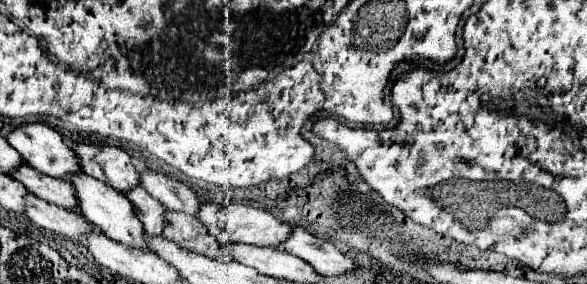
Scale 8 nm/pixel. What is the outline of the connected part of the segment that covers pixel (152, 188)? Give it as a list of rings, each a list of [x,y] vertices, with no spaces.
[[[142,170],[140,176],[140,186],[152,196],[156,198],[162,206],[170,208],[170,210],[178,210],[178,212],[186,212],[194,216],[194,210],[198,210],[198,202],[202,202],[194,190],[190,190],[186,184],[168,178],[160,172],[154,170]]]

